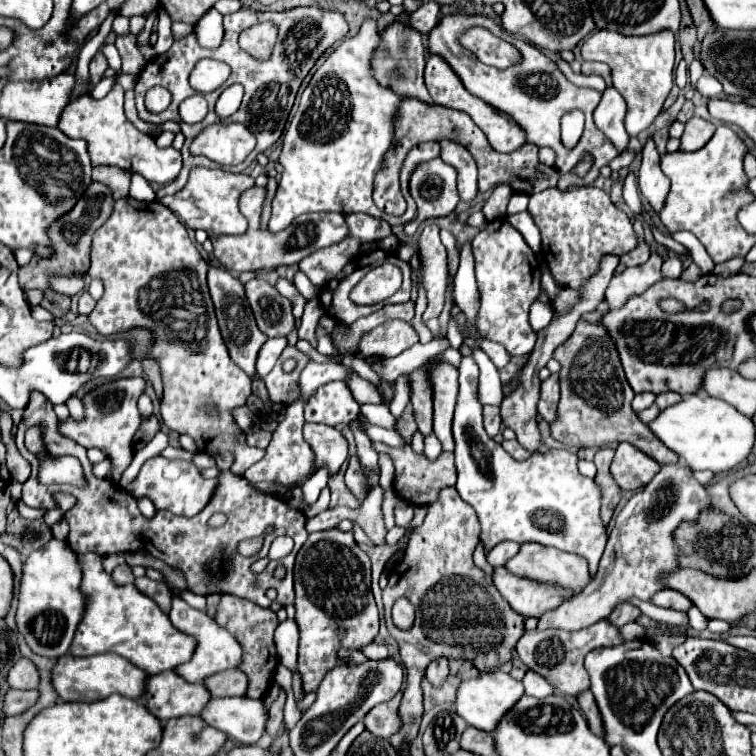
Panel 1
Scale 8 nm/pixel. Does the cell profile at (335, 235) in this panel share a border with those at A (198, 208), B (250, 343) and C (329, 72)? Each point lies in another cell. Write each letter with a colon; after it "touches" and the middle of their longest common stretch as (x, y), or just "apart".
A: touches (242, 214)
B: touches (227, 269)
C: touches (303, 214)

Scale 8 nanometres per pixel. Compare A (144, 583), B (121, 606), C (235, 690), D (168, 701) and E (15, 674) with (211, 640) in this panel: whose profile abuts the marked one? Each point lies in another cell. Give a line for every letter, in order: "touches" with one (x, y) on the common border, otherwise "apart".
A: touches (169, 603)
B: touches (188, 634)
C: touches (221, 672)
D: touches (186, 679)
E: apart

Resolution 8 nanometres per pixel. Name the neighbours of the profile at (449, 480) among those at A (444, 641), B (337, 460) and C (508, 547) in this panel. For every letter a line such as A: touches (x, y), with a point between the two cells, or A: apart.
A: touches (443, 488)
B: apart
C: apart

